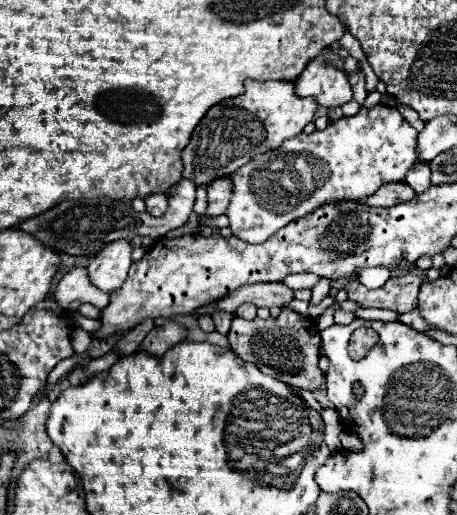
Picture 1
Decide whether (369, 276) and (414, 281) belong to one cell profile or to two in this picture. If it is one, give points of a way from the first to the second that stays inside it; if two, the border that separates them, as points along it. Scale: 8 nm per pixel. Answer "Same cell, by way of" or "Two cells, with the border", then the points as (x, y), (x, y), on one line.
Two cells, with the border (353, 279), (360, 281), (360, 284), (363, 284), (366, 288), (378, 289), (386, 284), (395, 273)

